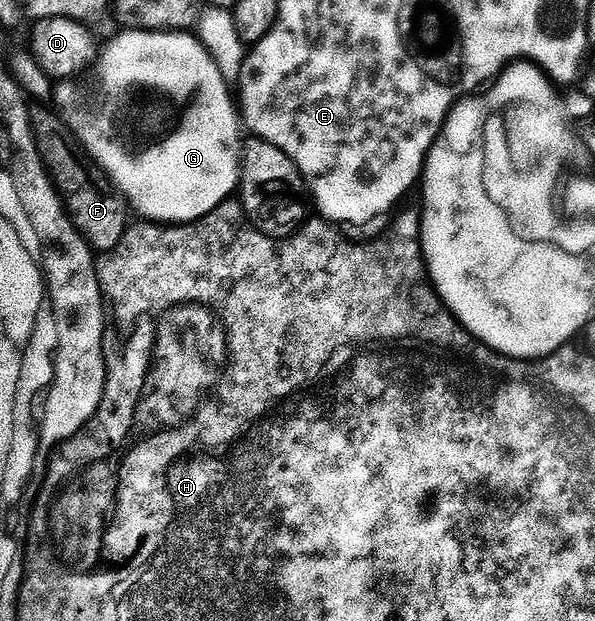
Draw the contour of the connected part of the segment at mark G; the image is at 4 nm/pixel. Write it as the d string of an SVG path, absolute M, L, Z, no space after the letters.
M121 31L109 46L100 50L95 64L88 70L87 75L80 79L70 79L60 82L57 88L56 112L59 114L69 132L79 142L80 148L91 158L94 166L108 180L112 181L117 192L125 198L134 210L137 209L153 223L188 223L206 217L213 210L218 209L223 202L234 196L239 185L239 178L243 172L243 125L239 120L239 109L235 104L235 97L229 94L230 82L219 75L219 67L211 59L211 55L196 36L185 31L178 32L138 32Z

